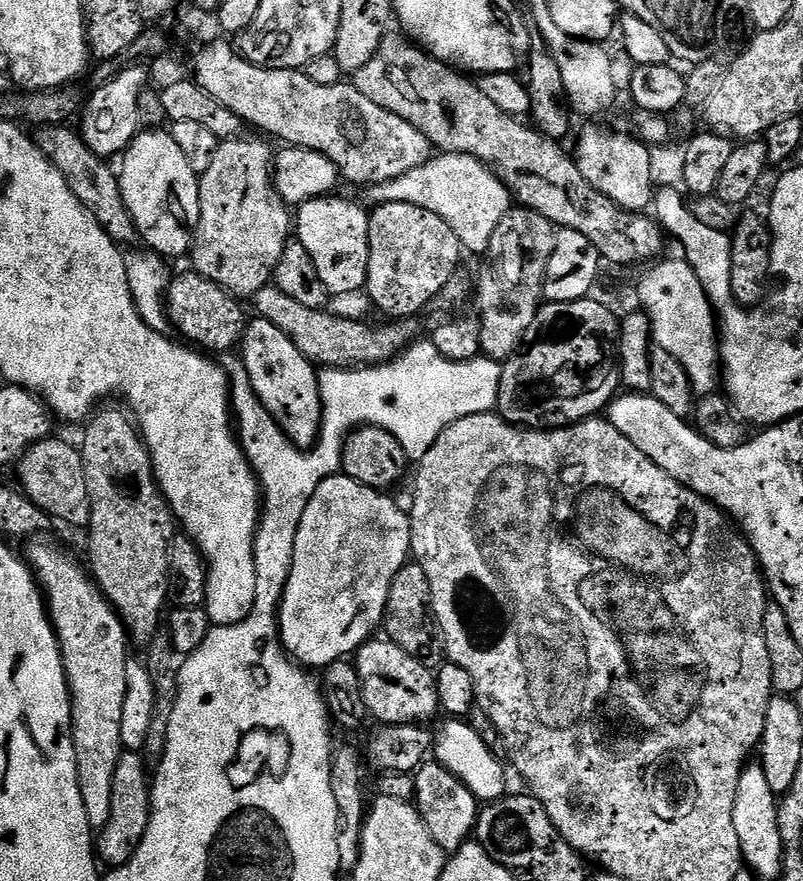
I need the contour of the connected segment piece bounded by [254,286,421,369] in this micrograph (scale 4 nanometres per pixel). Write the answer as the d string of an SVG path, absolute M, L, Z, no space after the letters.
M269 286L258 290L254 297L254 303L256 303L255 315L261 320L266 322L274 322L274 326L278 326L278 330L282 330L282 334L286 334L286 338L290 338L290 342L294 342L294 346L298 346L298 350L302 350L302 354L306 359L311 360L313 365L319 366L321 369L325 368L359 368L361 366L375 366L378 364L386 364L390 360L395 360L404 349L409 348L414 341L421 335L420 332L420 320L416 318L396 318L391 322L384 322L388 324L367 324L364 320L351 320L348 316L335 316L332 310L325 310L323 308L311 308L310 306L302 306L302 302L297 302L295 298L290 298L290 294L282 294L282 290L275 286Z

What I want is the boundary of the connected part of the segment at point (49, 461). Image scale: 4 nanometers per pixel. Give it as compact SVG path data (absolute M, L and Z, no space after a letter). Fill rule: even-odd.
M49 438L40 440L21 453L14 471L19 487L53 521L69 524L72 528L87 529L90 522L90 494L86 490L86 470L80 449L74 443Z

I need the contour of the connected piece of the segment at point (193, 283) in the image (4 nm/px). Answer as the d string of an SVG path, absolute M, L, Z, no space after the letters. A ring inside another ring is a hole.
M187 270L181 276L173 275L168 281L168 290L166 293L166 311L173 329L177 328L181 332L183 339L189 345L203 350L208 354L217 354L216 352L228 352L232 347L239 345L244 339L244 329L250 323L250 316L244 313L244 308L237 297L231 296L222 286L210 282L202 274L194 270Z

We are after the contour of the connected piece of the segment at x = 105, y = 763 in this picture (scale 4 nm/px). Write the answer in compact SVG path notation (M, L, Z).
M32 542L26 555L26 563L32 569L36 583L40 585L52 629L60 643L60 657L64 663L64 673L68 679L68 693L72 695L72 741L76 751L78 766L78 786L82 790L82 806L86 806L86 818L93 830L104 828L110 818L110 794L114 786L114 766L123 749L121 723L122 706L126 697L126 664L130 659L130 641L124 630L124 623L116 614L116 609L108 603L100 587L68 552L63 552L56 544Z

